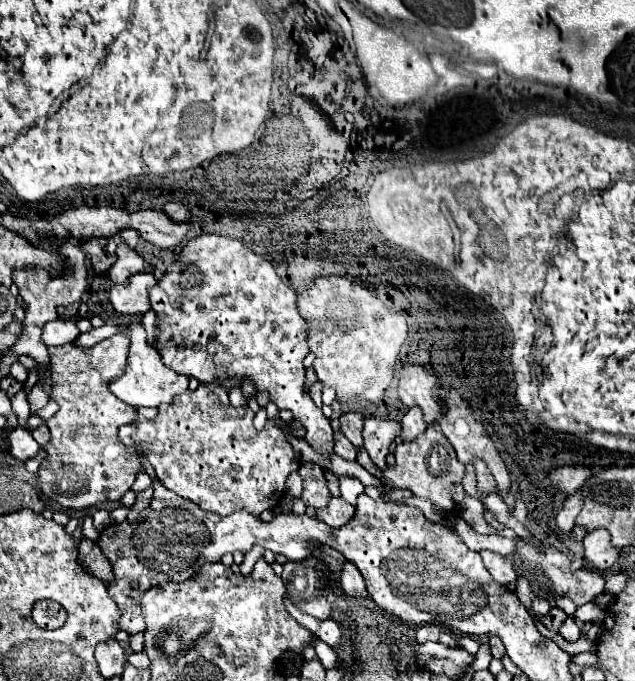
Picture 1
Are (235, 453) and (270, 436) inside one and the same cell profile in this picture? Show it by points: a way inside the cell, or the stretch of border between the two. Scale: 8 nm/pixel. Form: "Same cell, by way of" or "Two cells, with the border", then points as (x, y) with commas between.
Same cell, by way of (253, 451)

